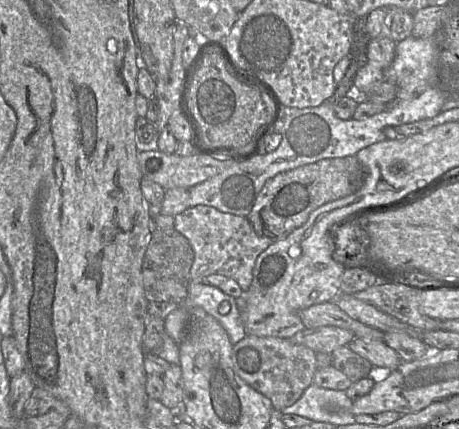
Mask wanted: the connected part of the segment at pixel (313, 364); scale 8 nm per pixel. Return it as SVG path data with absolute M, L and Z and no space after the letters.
M247 334L237 342L231 354L235 372L253 389L271 400L274 409L293 405L313 383L317 367L316 353L289 338L260 337Z

